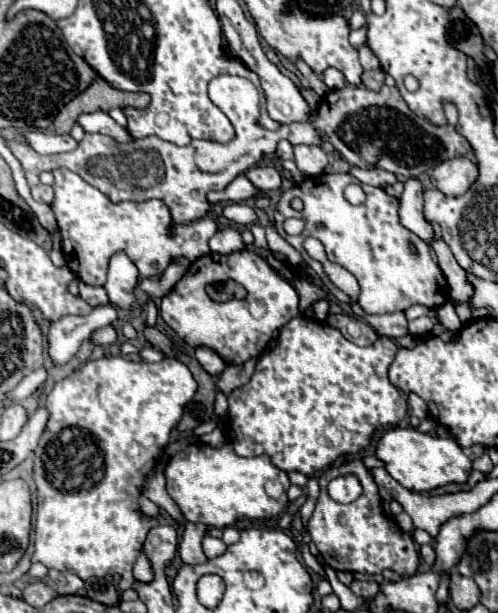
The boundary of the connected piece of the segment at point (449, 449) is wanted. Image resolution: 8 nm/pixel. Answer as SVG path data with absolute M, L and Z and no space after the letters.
M390 429L384 433L384 437L378 441L376 457L386 463L386 471L406 489L410 491L430 491L436 487L444 487L448 483L462 485L468 481L472 473L472 461L464 455L464 451L452 441L452 439L440 439L430 437L426 433L420 433L416 429Z

